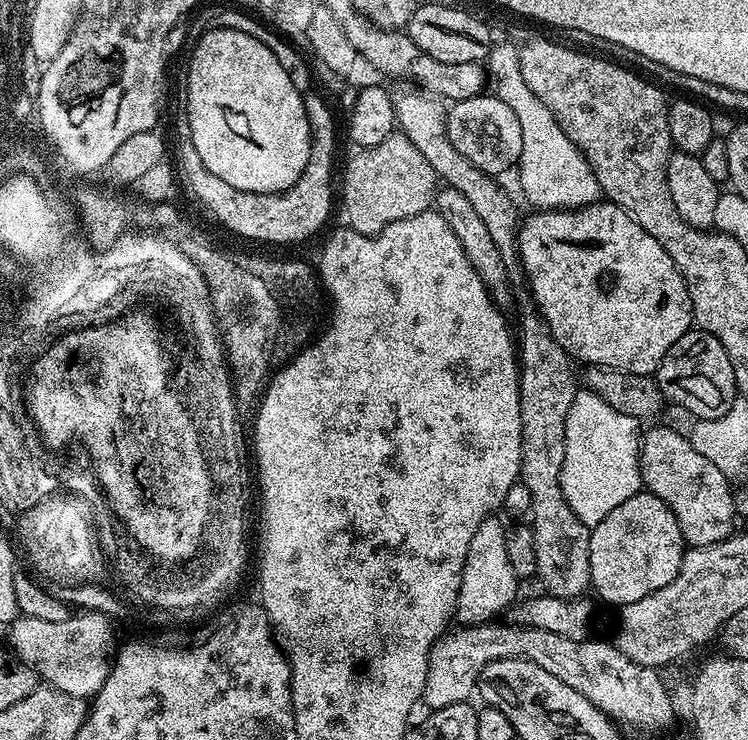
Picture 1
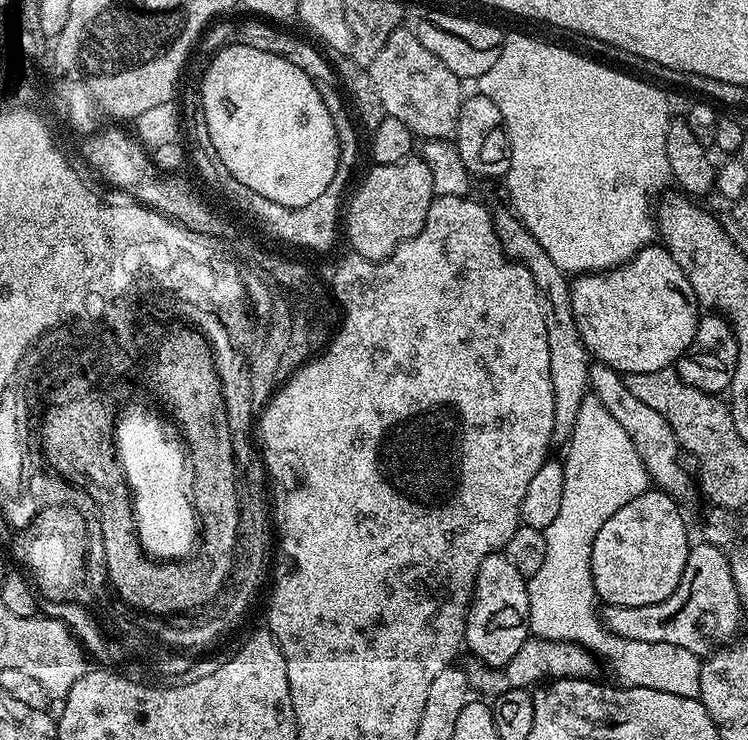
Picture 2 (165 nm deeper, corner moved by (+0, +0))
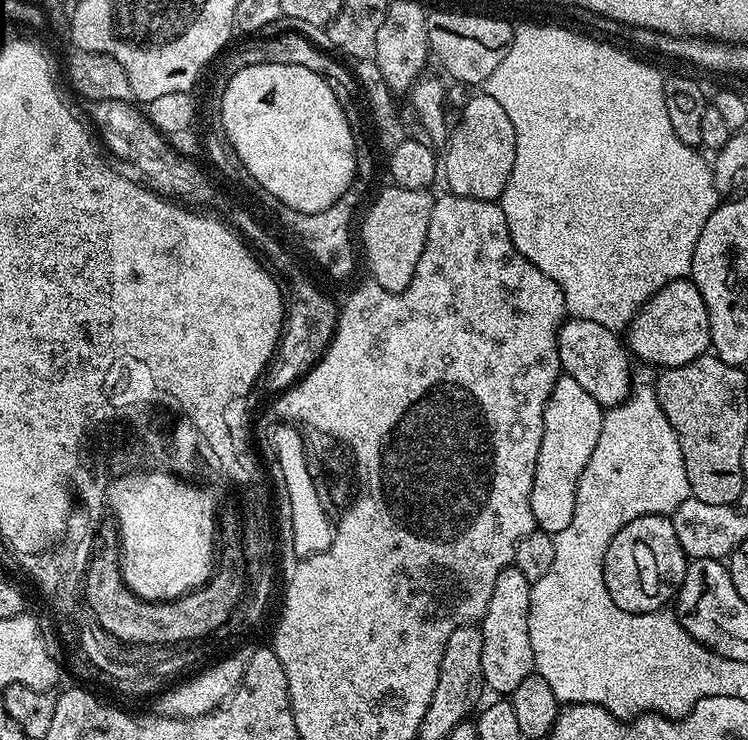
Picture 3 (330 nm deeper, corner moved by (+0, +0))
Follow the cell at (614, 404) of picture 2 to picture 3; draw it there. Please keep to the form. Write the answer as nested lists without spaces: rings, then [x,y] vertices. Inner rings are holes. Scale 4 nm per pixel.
[[[581,316],[565,319],[556,336],[558,358],[563,375],[574,378],[582,385],[582,390],[594,398],[600,407],[607,410],[623,404],[632,394],[634,377],[628,369],[630,353],[625,341],[615,336],[613,329],[606,324],[590,322]]]

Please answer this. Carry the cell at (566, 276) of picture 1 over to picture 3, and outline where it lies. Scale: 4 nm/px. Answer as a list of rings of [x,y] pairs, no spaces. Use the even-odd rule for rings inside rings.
[[[691,279],[671,280],[658,290],[636,312],[635,318],[626,326],[626,347],[633,357],[657,364],[657,369],[677,368],[694,362],[694,358],[709,351],[710,322],[706,314],[706,302]]]

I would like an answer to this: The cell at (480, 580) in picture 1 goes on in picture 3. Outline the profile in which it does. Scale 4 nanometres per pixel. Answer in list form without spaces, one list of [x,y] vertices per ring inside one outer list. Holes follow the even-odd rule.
[[[509,566],[498,574],[494,582],[494,594],[490,594],[490,606],[486,610],[484,619],[479,621],[478,627],[482,638],[482,674],[484,683],[496,694],[511,694],[518,690],[522,678],[533,675],[536,663],[534,650],[530,646],[530,594],[532,581],[522,574],[515,566]]]

